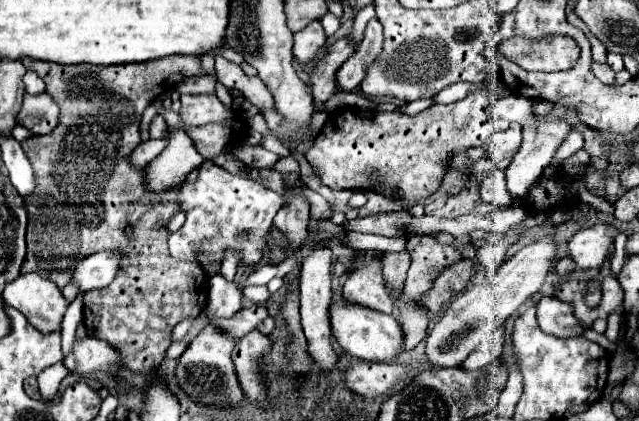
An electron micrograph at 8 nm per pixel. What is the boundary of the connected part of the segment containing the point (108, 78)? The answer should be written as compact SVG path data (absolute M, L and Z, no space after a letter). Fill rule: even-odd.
M168 55L156 61L132 65L56 65L24 57L24 67L36 71L44 79L46 93L60 107L60 123L48 135L34 135L22 141L22 149L36 169L36 183L40 185L34 197L24 199L28 209L28 253L22 265L22 273L40 273L58 287L64 287L72 279L72 263L78 263L82 257L96 251L120 249L126 257L116 279L108 287L87 291L83 297L84 326L88 335L106 339L120 351L124 367L138 373L150 371L164 359L164 353L170 345L172 327L186 317L200 315L200 311L206 307L210 277L198 263L176 261L168 253L170 231L166 225L176 213L180 213L180 187L164 189L158 193L148 191L144 187L146 169L134 167L130 157L132 151L142 143L142 111L154 101L154 97L174 89L182 79L202 75L200 59L194 55ZM126 225L136 229L134 243L128 243L124 237Z

